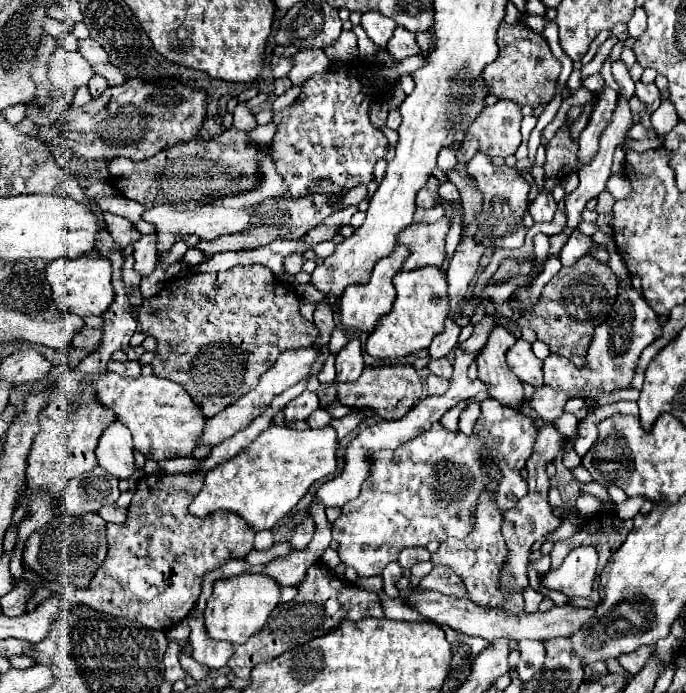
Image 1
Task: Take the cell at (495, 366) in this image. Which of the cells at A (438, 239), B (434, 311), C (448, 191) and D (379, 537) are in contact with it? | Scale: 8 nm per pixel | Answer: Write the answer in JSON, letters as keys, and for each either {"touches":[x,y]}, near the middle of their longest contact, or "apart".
{"A":"apart","B":"apart","C":"apart","D":{"touches":[504,405]}}

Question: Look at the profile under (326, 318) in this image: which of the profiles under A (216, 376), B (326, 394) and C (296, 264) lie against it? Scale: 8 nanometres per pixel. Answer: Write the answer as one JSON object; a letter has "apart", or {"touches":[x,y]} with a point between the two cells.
{"A":{"touches":[317,333]},"B":"apart","C":"apart"}

